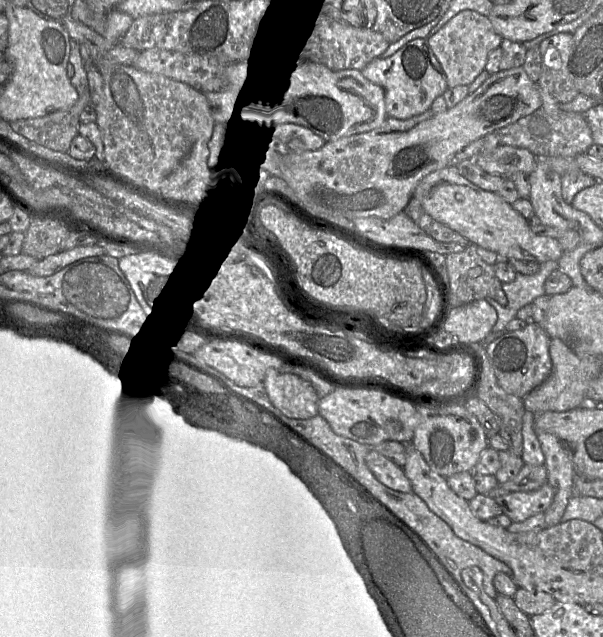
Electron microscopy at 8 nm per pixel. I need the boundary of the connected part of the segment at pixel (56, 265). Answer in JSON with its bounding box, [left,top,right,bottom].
[26,245,106,276]

